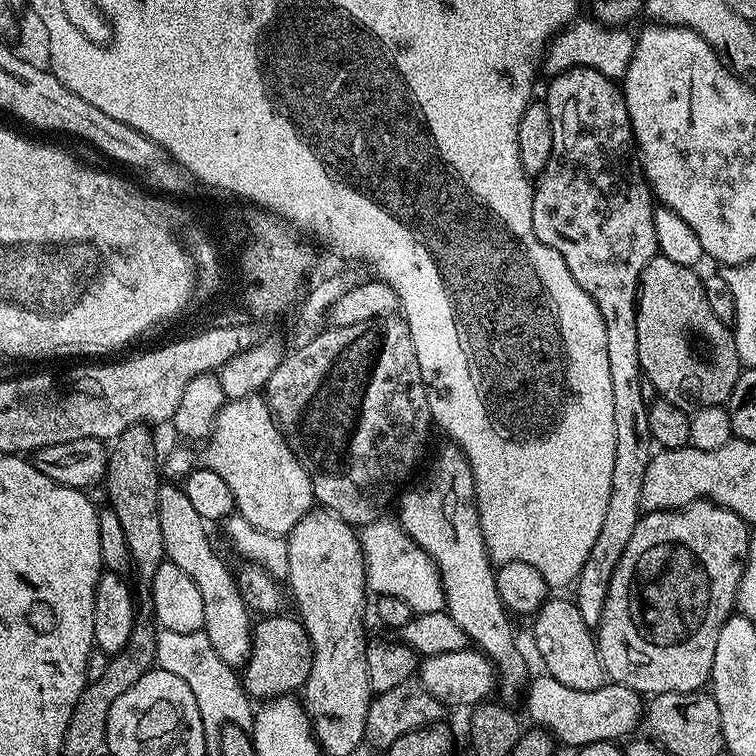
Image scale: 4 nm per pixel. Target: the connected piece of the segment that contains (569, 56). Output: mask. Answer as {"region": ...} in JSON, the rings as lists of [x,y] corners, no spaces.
{"region":[[[577,18],[566,28],[560,29],[548,42],[542,61],[543,71],[549,77],[561,76],[572,68],[593,68],[598,74],[606,74],[606,78],[620,82],[626,74],[626,66],[630,66],[630,58],[636,45],[633,33],[624,28],[608,28],[594,18]]]}

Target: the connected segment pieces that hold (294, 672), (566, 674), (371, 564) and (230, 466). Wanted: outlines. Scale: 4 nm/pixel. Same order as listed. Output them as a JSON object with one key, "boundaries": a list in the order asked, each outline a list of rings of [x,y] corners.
{"boundaries":[[[[268,614],[264,620],[255,625],[252,630],[252,649],[248,655],[248,661],[242,665],[242,683],[245,692],[253,701],[263,702],[272,700],[276,696],[287,696],[303,689],[306,678],[310,674],[312,665],[312,643],[308,637],[307,630],[295,615]]],[[[551,597],[532,618],[534,644],[546,666],[547,675],[574,690],[596,690],[607,683],[595,633],[582,619],[575,601]]],[[[381,518],[363,525],[359,529],[360,549],[364,552],[364,569],[368,575],[368,586],[381,596],[402,598],[412,607],[413,613],[445,611],[444,587],[440,584],[440,572],[436,564],[404,532],[395,519]]],[[[263,395],[228,400],[218,414],[212,435],[203,448],[203,467],[214,470],[214,474],[218,474],[218,478],[222,478],[226,486],[230,486],[232,497],[236,499],[235,511],[246,522],[250,522],[251,526],[266,534],[287,537],[288,531],[307,512],[313,511],[312,480],[308,477],[308,471],[300,465],[300,459],[292,453],[292,448],[284,439],[284,433],[276,423],[276,417],[272,415]]]]}

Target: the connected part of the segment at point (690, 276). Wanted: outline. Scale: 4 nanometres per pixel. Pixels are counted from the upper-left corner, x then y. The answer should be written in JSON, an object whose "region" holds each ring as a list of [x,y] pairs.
{"region":[[[657,254],[642,270],[636,297],[641,373],[654,382],[659,399],[674,402],[689,414],[706,406],[727,405],[742,371],[733,329],[718,322],[710,310],[698,273],[696,268],[678,266]]]}

